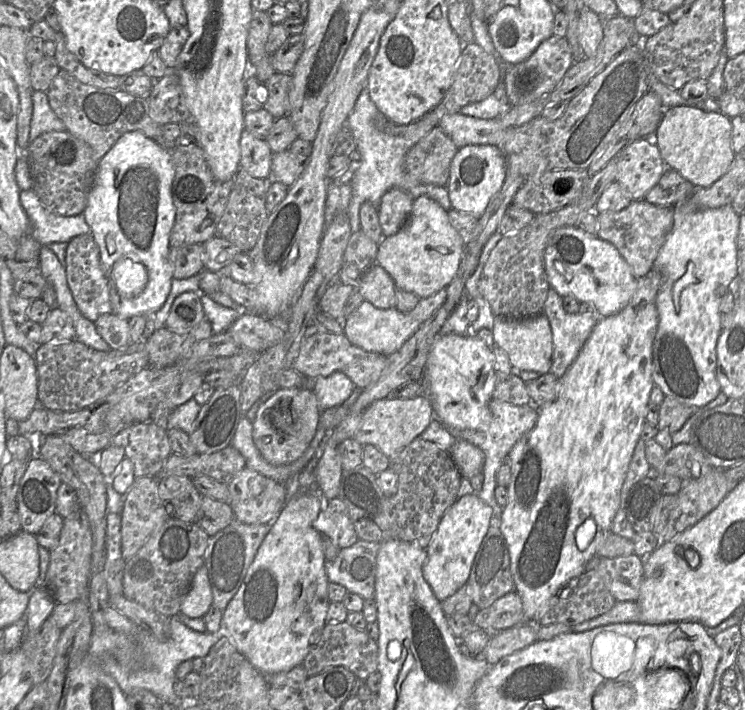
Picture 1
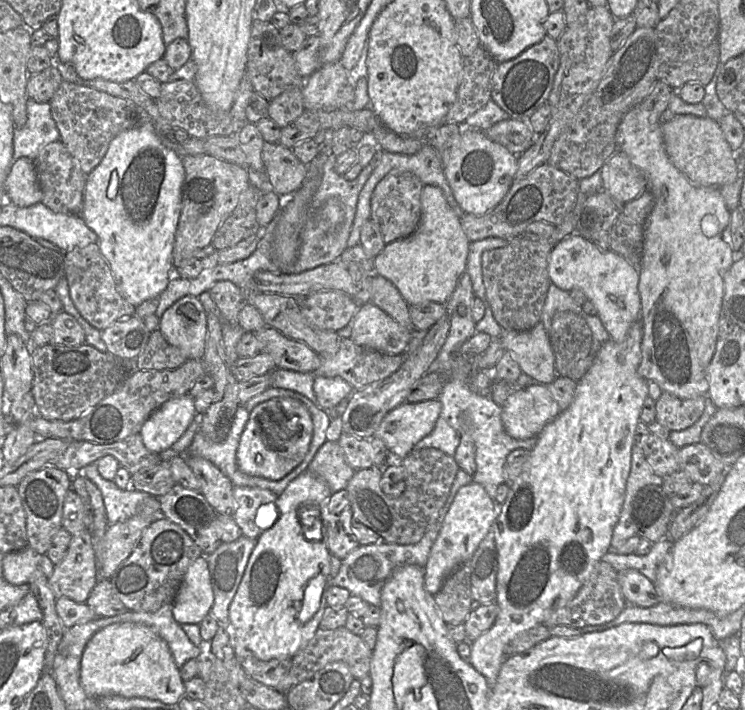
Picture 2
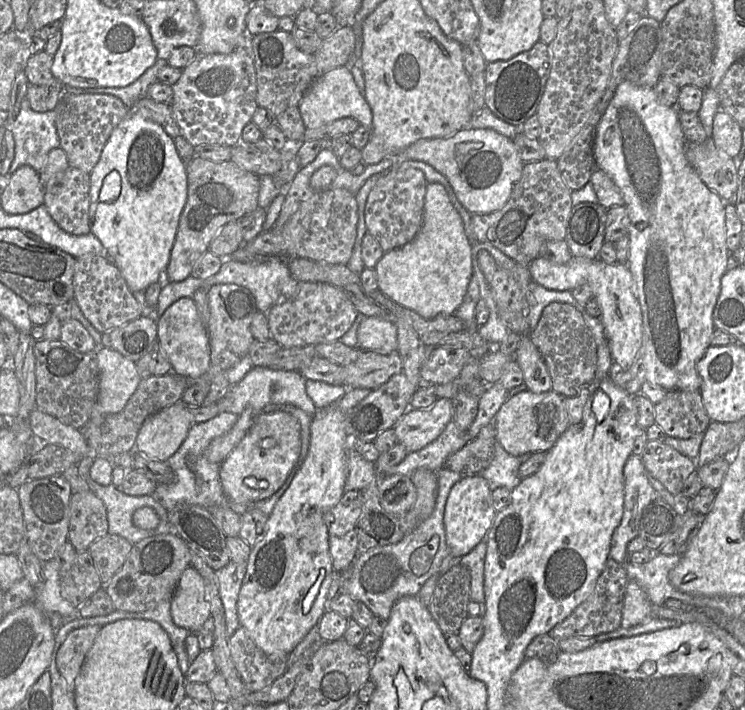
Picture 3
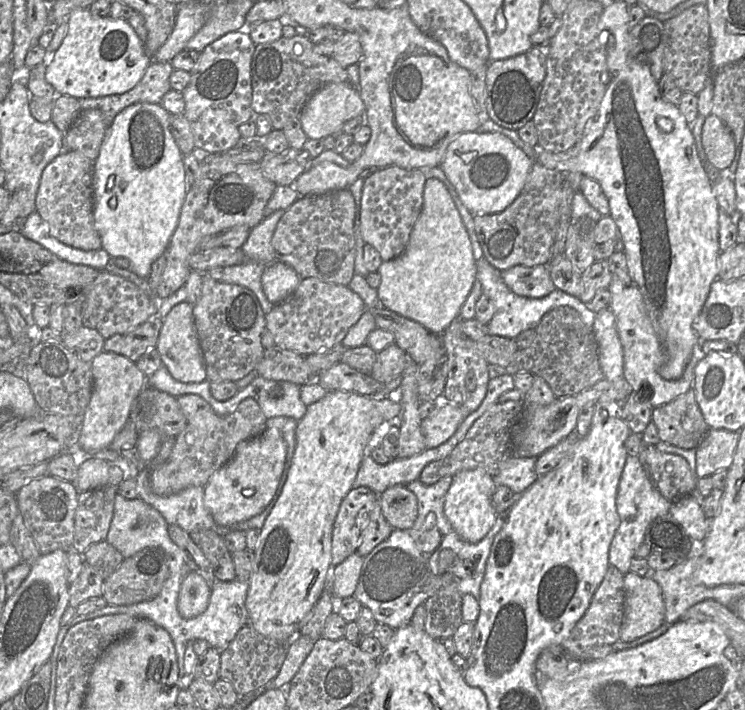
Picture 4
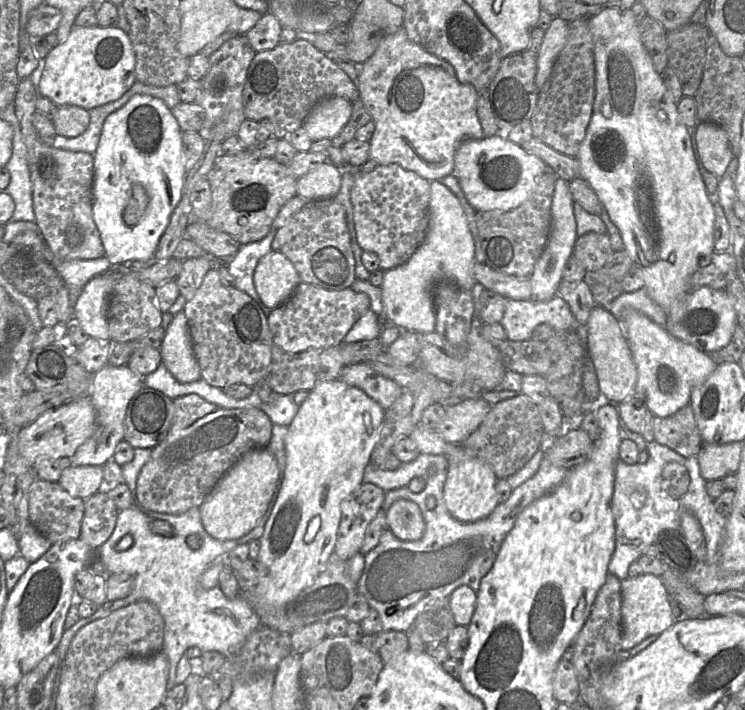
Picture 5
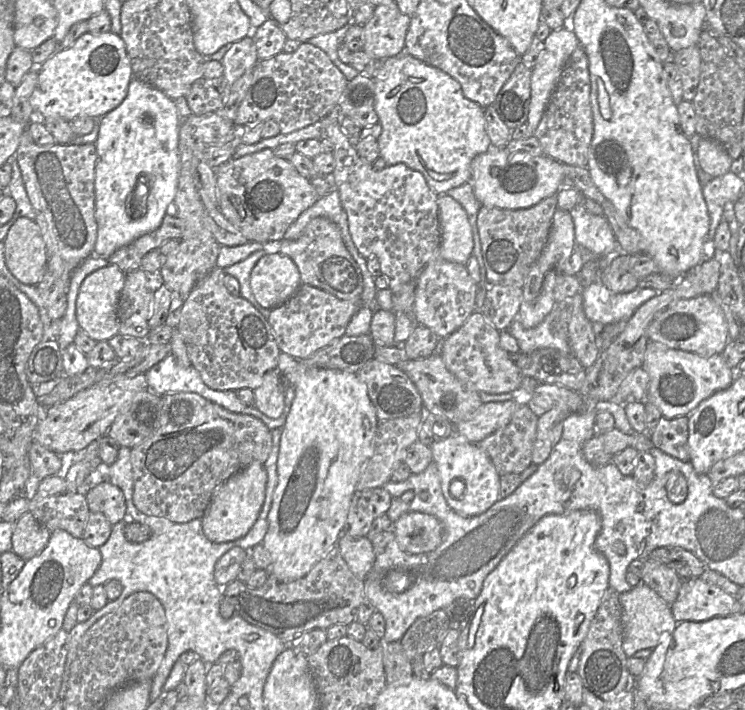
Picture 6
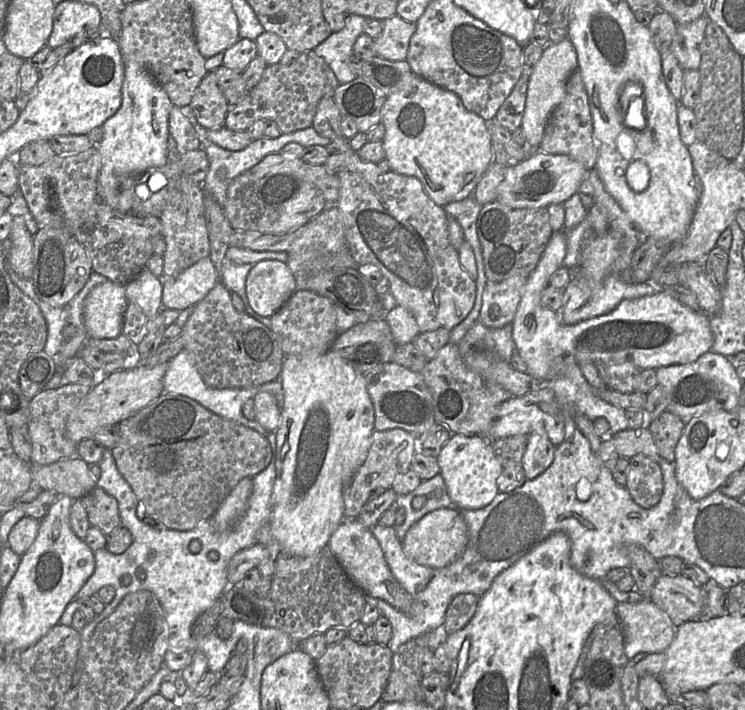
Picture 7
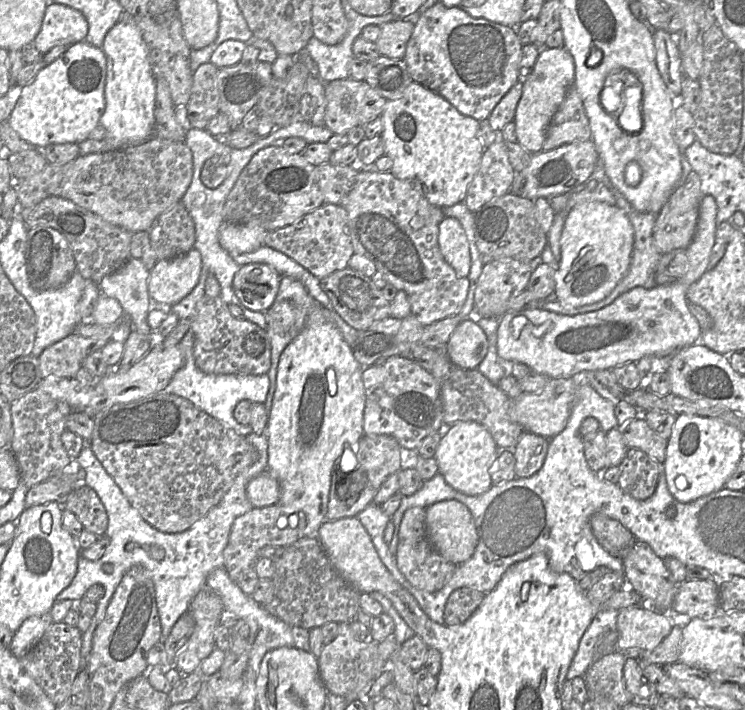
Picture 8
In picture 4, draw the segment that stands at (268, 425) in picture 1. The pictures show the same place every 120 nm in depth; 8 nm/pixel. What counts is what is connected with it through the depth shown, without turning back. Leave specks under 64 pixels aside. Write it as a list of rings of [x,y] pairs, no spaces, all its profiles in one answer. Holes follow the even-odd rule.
[[[276,428],[241,442],[233,456],[209,478],[204,486],[204,506],[216,524],[229,526],[261,513],[272,500],[281,479],[287,444]]]

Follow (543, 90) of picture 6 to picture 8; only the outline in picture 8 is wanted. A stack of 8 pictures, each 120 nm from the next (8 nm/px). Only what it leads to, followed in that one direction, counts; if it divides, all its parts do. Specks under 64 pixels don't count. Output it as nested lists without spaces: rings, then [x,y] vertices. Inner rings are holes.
[[[542,48],[529,79],[523,84],[522,95],[516,108],[514,125],[517,143],[532,155],[543,151],[547,131],[554,115],[566,98],[568,90],[574,86],[575,63],[572,55],[566,48]]]

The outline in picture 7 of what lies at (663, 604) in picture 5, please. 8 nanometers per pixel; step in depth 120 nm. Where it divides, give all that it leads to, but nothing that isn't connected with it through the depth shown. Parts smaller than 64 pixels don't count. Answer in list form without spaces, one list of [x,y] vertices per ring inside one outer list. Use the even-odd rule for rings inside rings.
[[[649,599],[637,603],[620,602],[616,615],[624,633],[624,653],[629,660],[639,653],[665,652],[676,629],[668,615]]]

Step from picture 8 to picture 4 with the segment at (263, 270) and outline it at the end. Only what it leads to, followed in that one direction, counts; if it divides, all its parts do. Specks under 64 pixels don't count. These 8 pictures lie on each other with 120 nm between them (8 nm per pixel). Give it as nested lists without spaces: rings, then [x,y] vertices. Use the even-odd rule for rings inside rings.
[[[275,261],[264,270],[261,282],[266,297],[276,305],[294,293],[301,279],[290,265]]]

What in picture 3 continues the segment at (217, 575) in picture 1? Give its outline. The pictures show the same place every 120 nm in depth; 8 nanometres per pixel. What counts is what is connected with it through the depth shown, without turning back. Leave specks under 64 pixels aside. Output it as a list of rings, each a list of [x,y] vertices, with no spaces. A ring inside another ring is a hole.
[[[230,561],[226,566],[215,571],[228,637],[240,626],[237,600],[246,568],[247,562]]]

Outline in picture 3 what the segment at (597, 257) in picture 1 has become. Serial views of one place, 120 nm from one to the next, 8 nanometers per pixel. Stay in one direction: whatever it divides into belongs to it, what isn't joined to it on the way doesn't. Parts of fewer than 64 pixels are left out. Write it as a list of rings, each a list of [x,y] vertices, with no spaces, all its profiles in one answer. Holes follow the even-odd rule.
[[[538,257],[528,266],[532,281],[549,290],[571,291],[582,284],[588,284],[598,300],[601,317],[615,368],[628,370],[641,347],[643,335],[642,310],[636,293],[633,276],[625,263],[607,264],[597,259],[574,257],[566,264],[554,264],[544,257]]]

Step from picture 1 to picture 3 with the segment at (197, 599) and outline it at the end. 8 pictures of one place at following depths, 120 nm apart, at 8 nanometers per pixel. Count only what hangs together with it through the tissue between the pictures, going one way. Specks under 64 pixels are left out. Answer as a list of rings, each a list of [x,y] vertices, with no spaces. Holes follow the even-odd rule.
[[[191,565],[182,572],[171,597],[171,617],[177,626],[193,633],[210,617],[204,580]]]

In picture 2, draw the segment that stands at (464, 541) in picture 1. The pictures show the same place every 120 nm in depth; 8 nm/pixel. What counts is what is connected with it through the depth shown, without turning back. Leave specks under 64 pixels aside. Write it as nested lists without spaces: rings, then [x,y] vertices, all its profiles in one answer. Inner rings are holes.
[[[472,482],[458,490],[424,567],[425,588],[429,593],[435,595],[445,579],[472,558],[480,542],[491,530],[493,532],[493,524],[500,511],[501,505],[493,501],[480,484]]]

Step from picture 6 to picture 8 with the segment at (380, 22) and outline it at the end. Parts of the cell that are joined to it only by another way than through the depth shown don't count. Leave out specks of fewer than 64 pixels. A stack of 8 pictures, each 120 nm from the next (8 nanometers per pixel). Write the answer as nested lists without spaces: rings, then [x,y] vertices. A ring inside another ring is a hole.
[[[401,19],[382,25],[381,35],[375,42],[381,56],[396,60],[404,60],[407,44],[414,28],[414,23]]]

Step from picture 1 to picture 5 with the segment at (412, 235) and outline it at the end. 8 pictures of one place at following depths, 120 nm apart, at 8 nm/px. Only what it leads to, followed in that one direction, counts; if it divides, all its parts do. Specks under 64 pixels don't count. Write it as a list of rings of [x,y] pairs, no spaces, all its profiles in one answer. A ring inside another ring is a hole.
[[[431,181],[429,223],[424,242],[407,262],[383,272],[380,288],[385,320],[402,331],[435,332],[434,286],[440,281],[451,281],[463,289],[471,290],[476,283],[474,263],[474,241],[460,202],[440,181]]]

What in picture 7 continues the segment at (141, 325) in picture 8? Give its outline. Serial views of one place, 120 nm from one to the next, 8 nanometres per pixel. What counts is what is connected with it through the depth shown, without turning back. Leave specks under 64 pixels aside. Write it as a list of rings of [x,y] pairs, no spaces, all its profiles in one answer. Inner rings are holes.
[[[144,268],[124,286],[127,301],[137,304],[147,319],[162,311],[163,279],[161,277],[154,276]]]

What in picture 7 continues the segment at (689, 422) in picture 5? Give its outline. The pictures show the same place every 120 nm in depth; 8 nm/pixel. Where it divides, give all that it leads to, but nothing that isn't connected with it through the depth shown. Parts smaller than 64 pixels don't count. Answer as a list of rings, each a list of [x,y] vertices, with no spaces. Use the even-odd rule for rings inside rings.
[[[669,411],[659,417],[648,420],[649,429],[659,451],[659,456],[669,462],[675,461],[675,449],[686,423]]]

